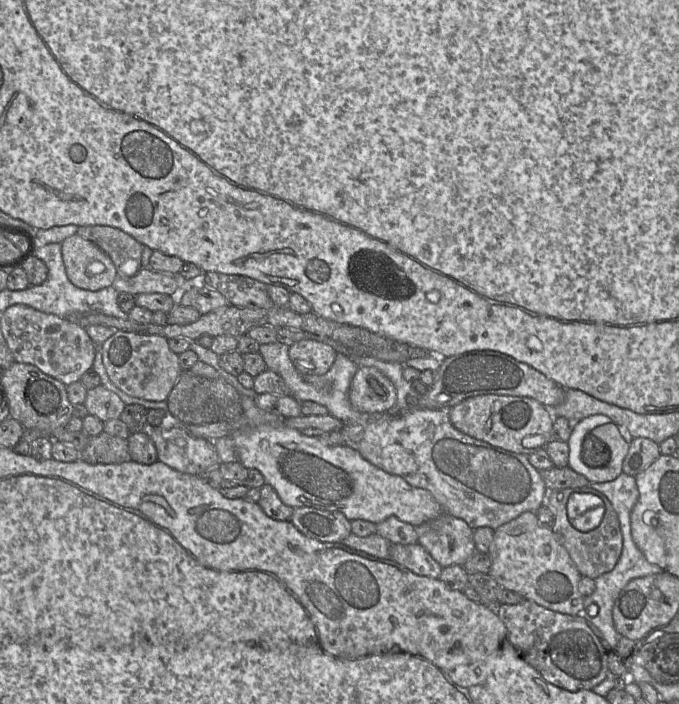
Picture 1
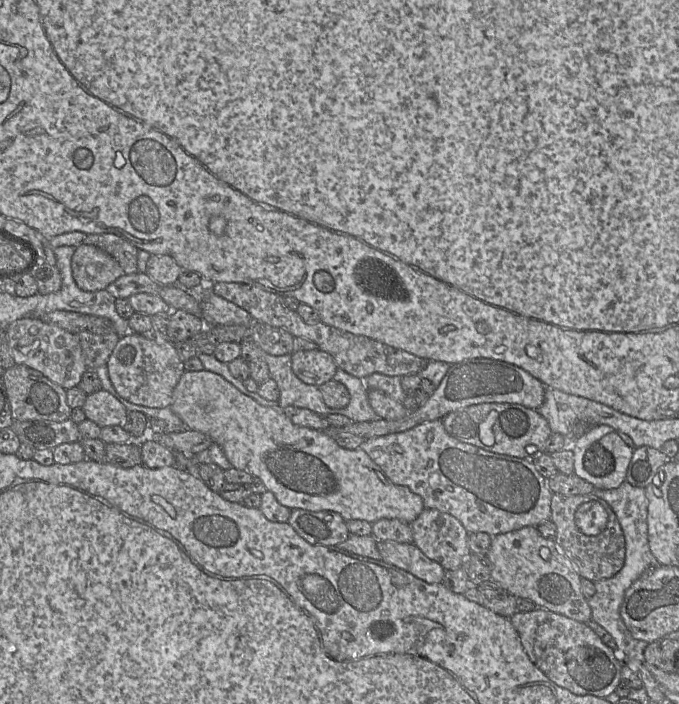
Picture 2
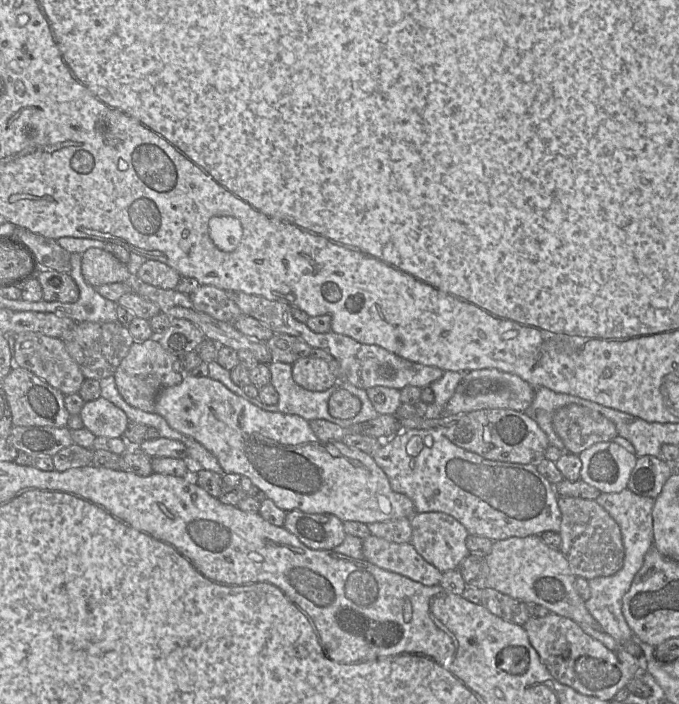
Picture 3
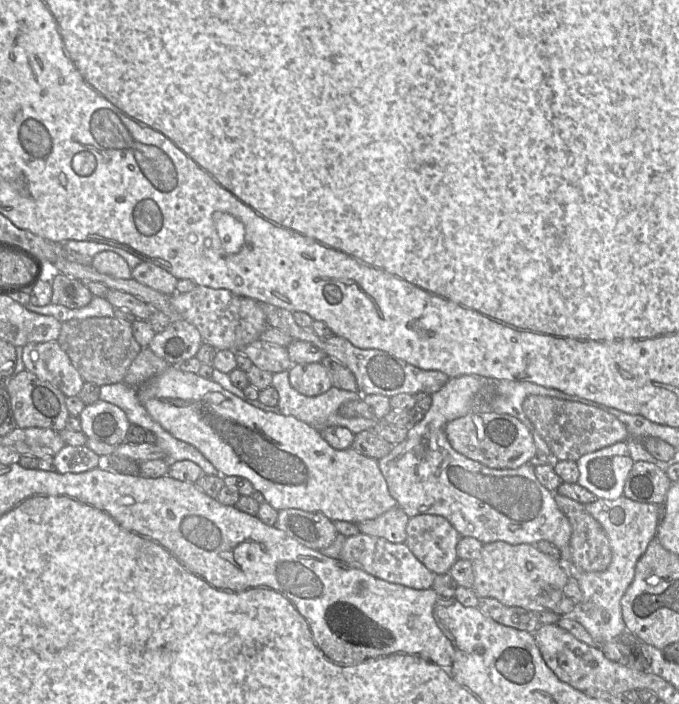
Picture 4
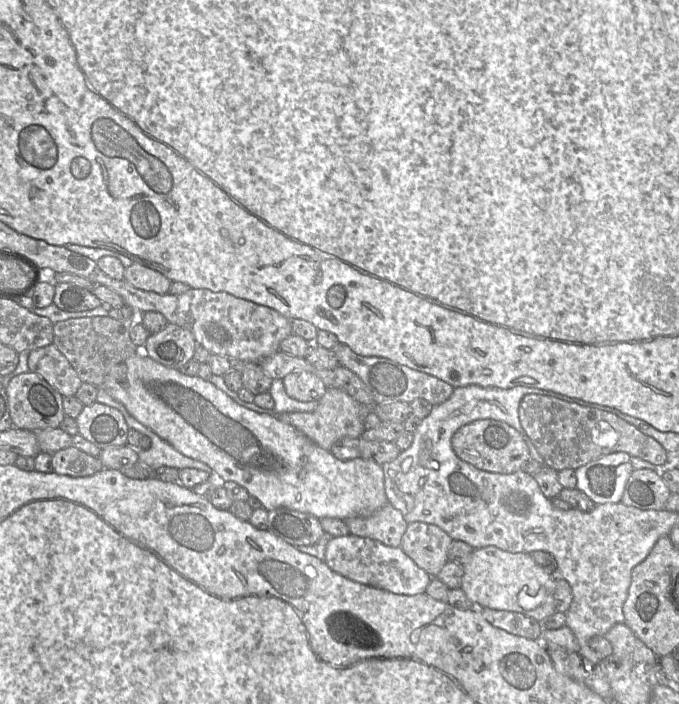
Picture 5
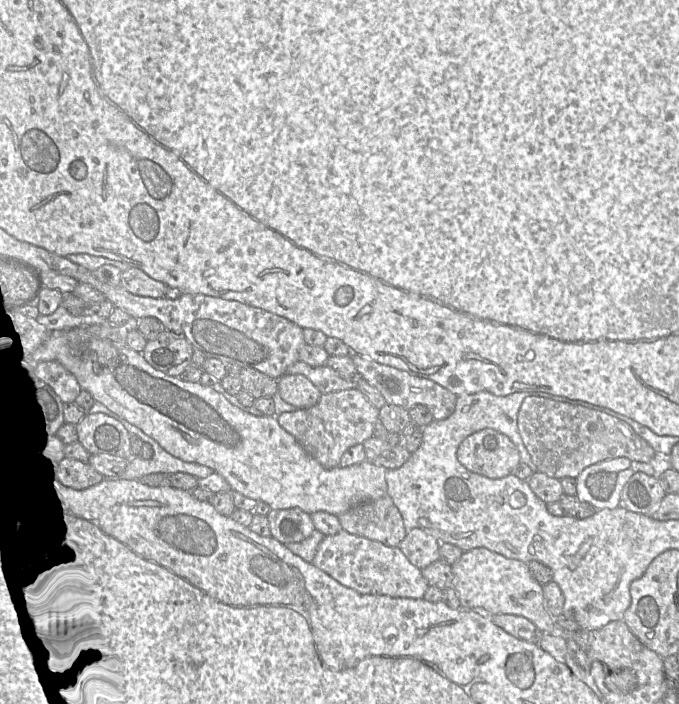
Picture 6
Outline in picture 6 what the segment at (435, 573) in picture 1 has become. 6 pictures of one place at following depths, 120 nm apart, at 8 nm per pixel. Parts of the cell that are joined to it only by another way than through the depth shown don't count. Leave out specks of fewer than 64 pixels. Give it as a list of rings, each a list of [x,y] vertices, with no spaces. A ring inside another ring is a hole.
[[[343,529],[323,538],[312,564],[343,586],[360,594],[423,599],[429,587],[421,569],[414,566],[399,547],[390,547],[379,541],[350,534]]]

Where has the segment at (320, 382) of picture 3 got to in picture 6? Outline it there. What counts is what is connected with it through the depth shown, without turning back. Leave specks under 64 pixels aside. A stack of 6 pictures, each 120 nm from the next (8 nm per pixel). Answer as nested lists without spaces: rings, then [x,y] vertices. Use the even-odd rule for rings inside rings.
[[[285,374],[278,379],[281,398],[297,409],[310,408],[317,404],[322,393],[302,374]]]

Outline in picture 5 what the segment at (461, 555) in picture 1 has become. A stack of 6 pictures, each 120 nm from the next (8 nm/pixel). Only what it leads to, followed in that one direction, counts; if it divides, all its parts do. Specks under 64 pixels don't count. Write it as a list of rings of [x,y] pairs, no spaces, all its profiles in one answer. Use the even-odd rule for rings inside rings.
[[[425,522],[409,523],[402,537],[402,550],[430,576],[434,577],[447,563],[453,539],[440,527]]]

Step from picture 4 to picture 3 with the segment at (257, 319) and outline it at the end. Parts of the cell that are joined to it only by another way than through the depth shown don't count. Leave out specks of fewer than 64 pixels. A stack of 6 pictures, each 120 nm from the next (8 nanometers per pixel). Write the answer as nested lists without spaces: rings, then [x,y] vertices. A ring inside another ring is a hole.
[[[200,285],[189,297],[196,310],[217,320],[232,324],[242,315],[230,293],[214,286]]]

